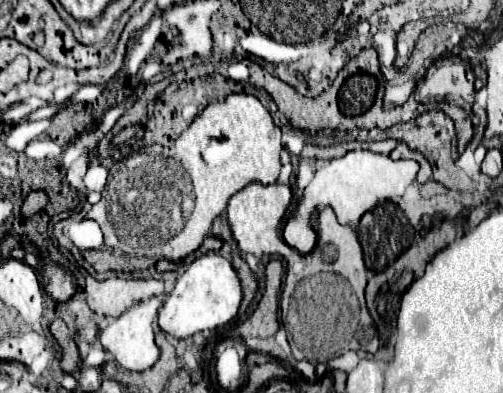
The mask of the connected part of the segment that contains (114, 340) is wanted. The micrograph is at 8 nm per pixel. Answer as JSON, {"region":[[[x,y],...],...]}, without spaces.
{"region":[[[152,297],[152,299],[140,301],[140,303],[136,303],[134,307],[130,307],[126,313],[122,313],[118,319],[114,319],[110,325],[106,325],[100,331],[100,343],[102,343],[102,347],[124,369],[128,369],[128,371],[144,371],[144,369],[150,369],[158,361],[160,349],[154,343],[154,321],[156,321],[160,305],[162,305],[160,297]]]}

